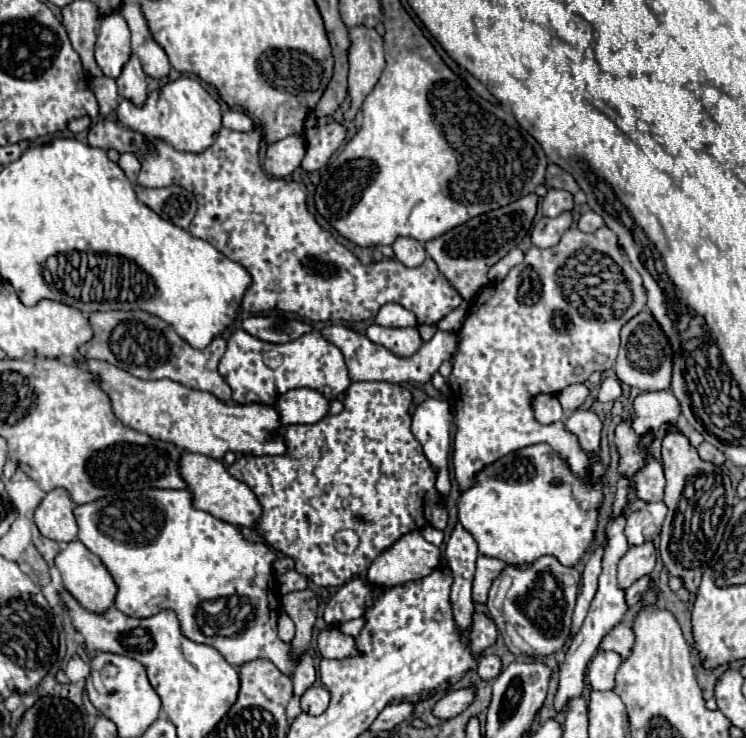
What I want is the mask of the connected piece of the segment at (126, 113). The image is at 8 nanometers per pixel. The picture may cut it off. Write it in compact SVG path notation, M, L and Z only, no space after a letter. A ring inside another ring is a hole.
M180 77L176 81L166 83L158 91L152 91L142 107L134 105L130 99L122 99L116 109L116 115L118 121L130 127L132 131L142 133L144 137L158 137L174 149L188 153L202 153L206 147L210 147L218 129L222 127L218 101L214 101L206 93L206 89L190 77Z

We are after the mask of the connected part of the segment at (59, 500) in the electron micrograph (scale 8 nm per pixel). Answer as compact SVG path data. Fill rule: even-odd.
M54 489L46 493L34 513L34 521L40 533L58 543L70 543L78 537L78 525L74 519L74 501L66 489Z

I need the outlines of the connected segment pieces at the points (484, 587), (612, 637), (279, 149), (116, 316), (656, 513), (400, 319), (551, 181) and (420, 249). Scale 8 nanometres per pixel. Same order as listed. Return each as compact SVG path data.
M478 555L476 561L476 573L474 573L474 591L472 591L472 599L474 603L484 605L488 599L488 589L492 585L492 581L500 575L500 571L506 567L504 561L494 559L494 557L486 557L486 555Z
M620 623L620 625L616 625L614 629L610 629L606 633L606 637L602 639L602 643L600 643L598 649L600 651L616 651L618 655L628 657L630 649L632 649L632 641L634 641L632 629L626 627L624 623Z
M290 135L286 139L272 143L266 149L264 167L272 177L288 177L296 167L300 167L304 155L306 155L306 145L302 137Z
M96 311L90 315L90 325L94 337L78 349L84 359L106 361L138 379L172 379L184 387L208 391L224 403L232 399L230 385L218 373L218 363L226 351L226 341L222 337L216 337L202 351L194 349L174 331L172 325L146 311Z
M660 501L660 503L648 503L644 509L632 513L626 519L626 531L624 531L628 545L634 547L654 541L660 535L660 527L666 517L666 511L668 511L666 505Z
M396 303L384 305L374 321L376 321L376 325L382 325L382 327L412 327L412 325L416 325L416 319L412 317L412 313L408 313L404 307L400 307Z
M550 163L548 171L546 171L546 187L564 189L564 191L570 191L570 193L578 191L578 185L576 185L574 177L570 173L566 173L564 169L560 169L558 165L554 165L554 163Z
M398 237L392 247L394 247L394 257L396 257L400 263L404 263L406 267L418 267L418 265L422 265L424 259L426 259L424 245L418 243L418 241L412 239L412 237Z

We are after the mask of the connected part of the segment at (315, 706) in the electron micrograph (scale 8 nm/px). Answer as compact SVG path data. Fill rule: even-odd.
M310 687L302 695L302 709L310 715L322 715L330 705L330 691L324 687Z

